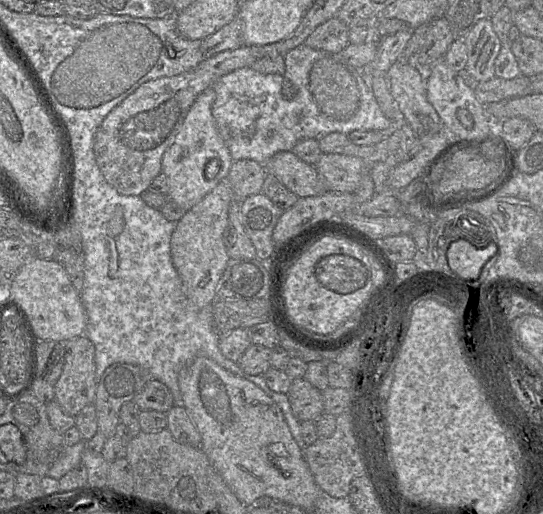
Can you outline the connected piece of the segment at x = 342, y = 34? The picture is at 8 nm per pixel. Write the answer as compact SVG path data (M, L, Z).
M335 16L320 24L304 44L313 49L339 53L349 44L348 33L349 26Z

